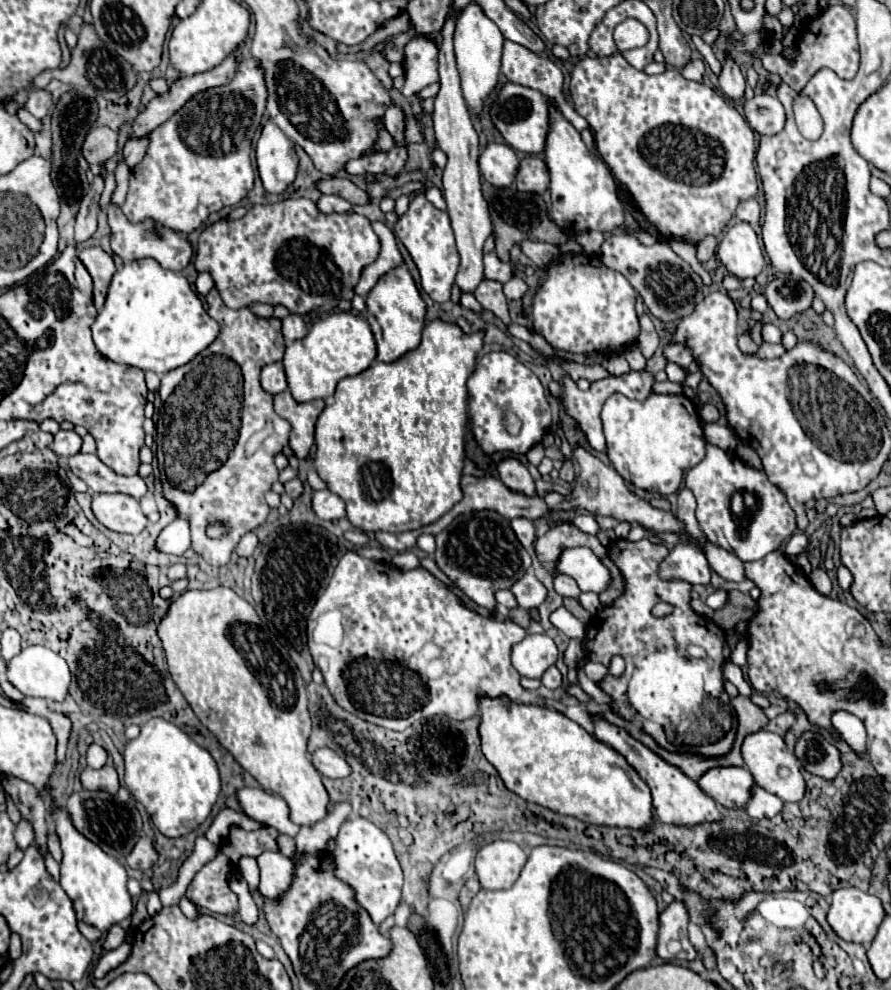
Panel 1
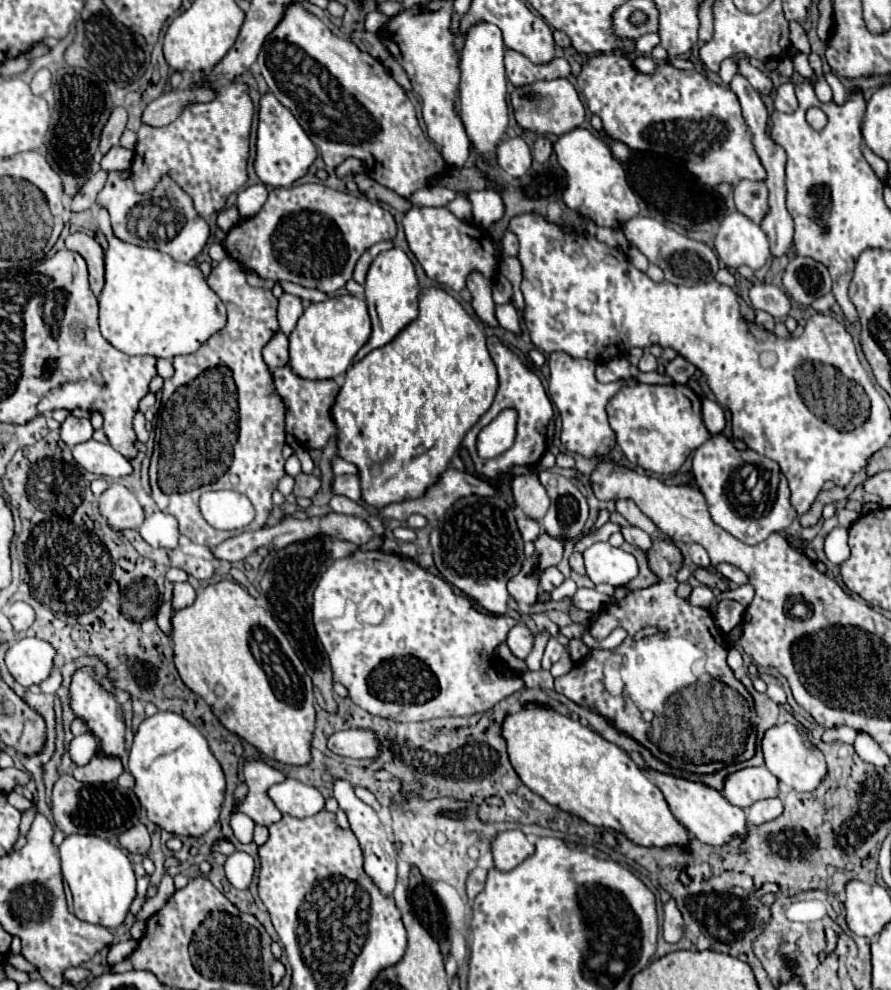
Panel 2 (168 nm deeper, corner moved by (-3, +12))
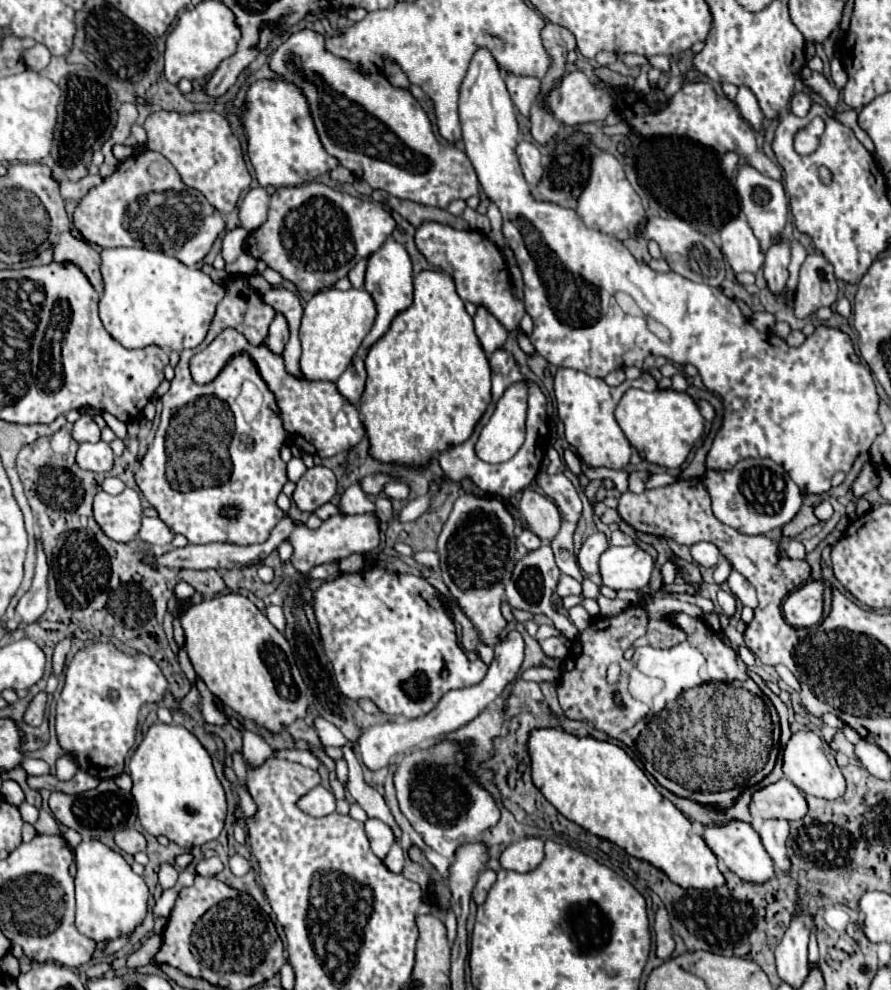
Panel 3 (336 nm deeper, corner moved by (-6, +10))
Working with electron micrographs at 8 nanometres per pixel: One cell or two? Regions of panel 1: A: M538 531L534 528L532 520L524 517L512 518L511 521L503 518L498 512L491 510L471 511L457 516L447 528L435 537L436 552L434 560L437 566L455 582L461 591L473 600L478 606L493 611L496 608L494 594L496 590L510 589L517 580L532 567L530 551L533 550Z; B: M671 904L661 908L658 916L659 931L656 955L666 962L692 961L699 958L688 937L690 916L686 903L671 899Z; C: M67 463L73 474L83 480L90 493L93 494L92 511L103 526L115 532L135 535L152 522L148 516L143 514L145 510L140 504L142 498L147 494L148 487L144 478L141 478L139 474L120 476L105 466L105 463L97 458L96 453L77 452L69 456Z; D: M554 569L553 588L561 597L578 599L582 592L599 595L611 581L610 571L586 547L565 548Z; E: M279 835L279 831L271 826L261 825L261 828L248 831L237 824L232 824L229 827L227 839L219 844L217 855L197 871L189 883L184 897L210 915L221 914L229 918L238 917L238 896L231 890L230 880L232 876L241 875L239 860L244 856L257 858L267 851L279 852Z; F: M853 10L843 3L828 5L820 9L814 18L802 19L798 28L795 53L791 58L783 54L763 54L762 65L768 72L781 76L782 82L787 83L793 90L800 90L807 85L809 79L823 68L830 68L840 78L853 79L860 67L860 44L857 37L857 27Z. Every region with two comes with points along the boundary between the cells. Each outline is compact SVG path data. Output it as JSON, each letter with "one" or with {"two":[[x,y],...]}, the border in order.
{"A":{"two":[[510,521],[510,528],[516,538],[529,551]]},"B":"one","C":{"two":[[93,494],[95,492],[122,492],[132,495],[140,501]]},"D":{"two":[[556,575],[559,573],[568,575],[581,592]]},"E":"one","F":"one"}

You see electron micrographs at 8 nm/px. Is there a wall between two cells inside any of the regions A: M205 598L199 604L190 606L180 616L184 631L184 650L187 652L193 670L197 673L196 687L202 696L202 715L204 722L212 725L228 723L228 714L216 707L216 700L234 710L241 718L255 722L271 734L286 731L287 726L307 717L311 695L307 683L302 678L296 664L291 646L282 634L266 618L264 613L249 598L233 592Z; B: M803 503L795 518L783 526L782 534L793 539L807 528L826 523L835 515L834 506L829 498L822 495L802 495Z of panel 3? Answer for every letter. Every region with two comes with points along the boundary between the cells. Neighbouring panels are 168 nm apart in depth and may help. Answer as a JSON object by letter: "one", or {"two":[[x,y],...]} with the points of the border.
{"A":{"two":[[197,677],[206,688],[217,699]]},"B":{"two":[[825,497],[813,510],[814,515],[820,522]]}}

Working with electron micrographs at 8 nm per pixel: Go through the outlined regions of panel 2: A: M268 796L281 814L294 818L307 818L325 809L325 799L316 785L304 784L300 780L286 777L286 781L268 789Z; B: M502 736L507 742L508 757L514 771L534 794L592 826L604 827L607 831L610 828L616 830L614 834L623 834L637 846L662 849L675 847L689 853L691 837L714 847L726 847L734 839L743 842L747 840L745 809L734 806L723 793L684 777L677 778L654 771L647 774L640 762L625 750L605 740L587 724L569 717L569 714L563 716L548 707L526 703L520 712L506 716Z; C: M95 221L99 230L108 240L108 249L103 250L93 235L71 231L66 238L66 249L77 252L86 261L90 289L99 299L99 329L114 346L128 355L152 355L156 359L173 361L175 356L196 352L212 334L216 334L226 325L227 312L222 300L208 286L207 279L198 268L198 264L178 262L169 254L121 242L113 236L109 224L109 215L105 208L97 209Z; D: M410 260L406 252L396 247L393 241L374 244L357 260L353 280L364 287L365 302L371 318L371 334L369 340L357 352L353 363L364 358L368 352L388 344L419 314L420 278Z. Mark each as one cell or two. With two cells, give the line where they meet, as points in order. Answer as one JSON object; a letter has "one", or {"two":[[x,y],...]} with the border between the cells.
{"A":"one","B":{"two":[[648,774],[661,792],[671,813],[691,836]]},"C":{"two":[[105,251],[103,253],[104,282],[98,297]]},"D":{"two":[[394,246],[380,251],[369,263],[363,285]]}}

